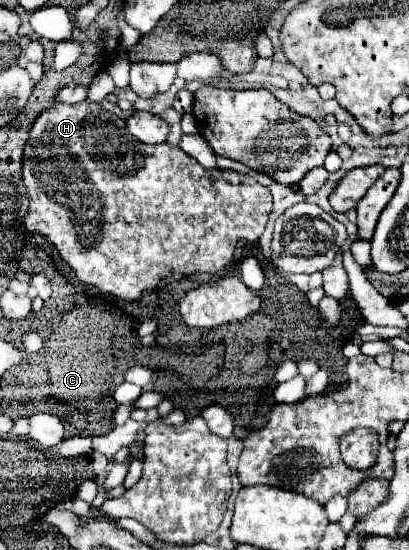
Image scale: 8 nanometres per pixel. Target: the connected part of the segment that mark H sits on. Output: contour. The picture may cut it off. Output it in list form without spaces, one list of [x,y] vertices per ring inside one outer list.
[[[77,103],[77,105],[51,107],[37,117],[37,121],[33,123],[33,127],[29,131],[29,139],[27,139],[25,153],[23,153],[23,185],[27,187],[27,193],[29,193],[25,231],[41,233],[51,243],[55,243],[61,259],[73,269],[73,273],[77,275],[77,279],[81,283],[97,287],[99,291],[115,295],[119,299],[135,299],[135,301],[141,299],[141,295],[147,289],[165,287],[167,283],[179,281],[179,279],[193,275],[193,273],[217,275],[221,269],[225,269],[225,265],[229,265],[229,261],[233,259],[235,245],[241,239],[245,243],[255,243],[261,237],[261,233],[267,225],[267,217],[271,213],[271,193],[267,187],[259,185],[253,177],[247,177],[247,175],[241,175],[241,173],[229,171],[229,169],[227,171],[225,169],[205,169],[193,157],[189,157],[179,147],[173,147],[169,143],[145,145],[145,143],[133,139],[133,135],[129,135],[123,117],[111,115],[99,103]]]

